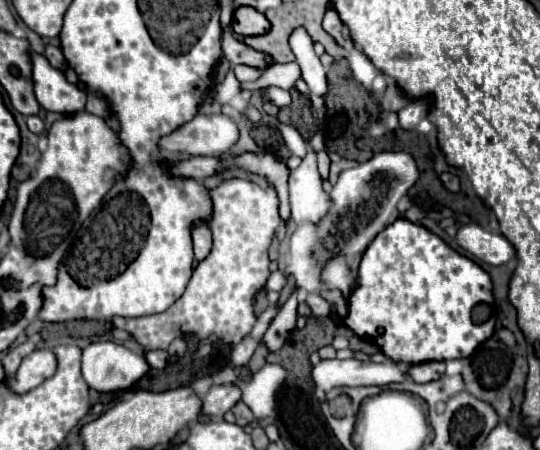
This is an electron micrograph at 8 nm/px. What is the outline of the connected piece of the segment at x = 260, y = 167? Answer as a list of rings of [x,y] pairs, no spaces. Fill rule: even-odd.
[[[263,152],[263,154],[241,154],[237,156],[235,164],[243,170],[249,170],[249,172],[255,172],[255,174],[263,174],[269,184],[277,190],[279,194],[279,214],[283,218],[283,222],[287,224],[289,218],[291,218],[291,208],[289,208],[289,192],[287,192],[287,176],[289,176],[289,170],[285,168],[285,164],[281,160],[275,158],[273,152]]]

